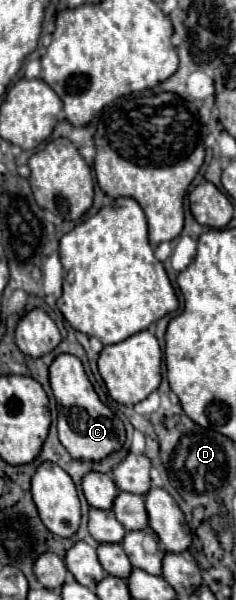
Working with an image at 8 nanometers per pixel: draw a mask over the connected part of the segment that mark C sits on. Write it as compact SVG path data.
M60 354L52 362L50 386L58 404L58 438L72 458L80 462L100 462L124 446L126 430L122 420L100 402L82 368L82 362L76 356Z

